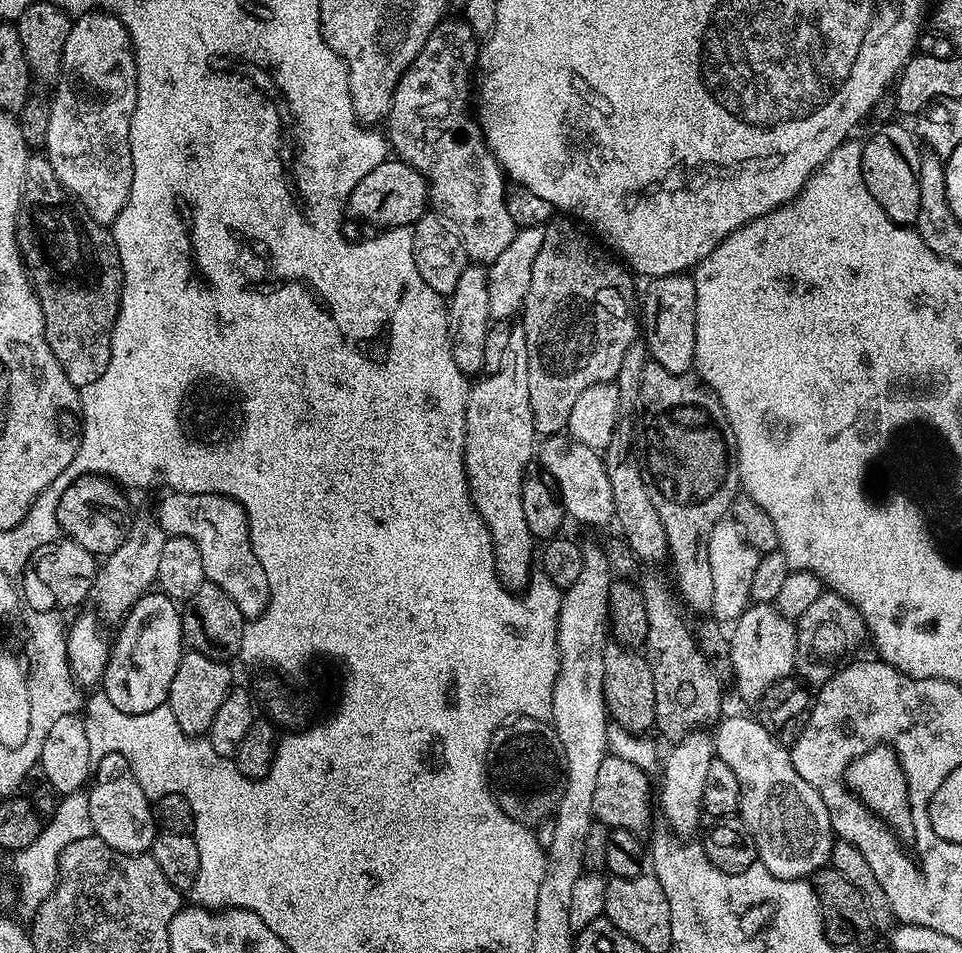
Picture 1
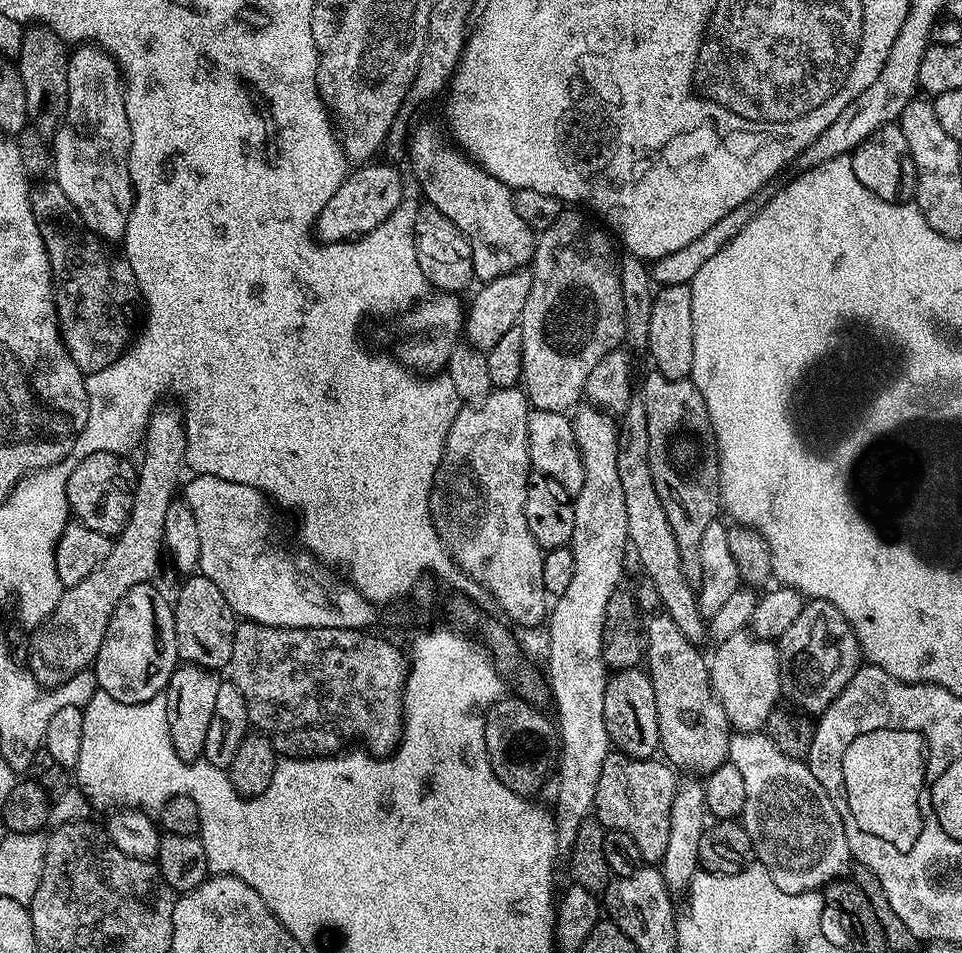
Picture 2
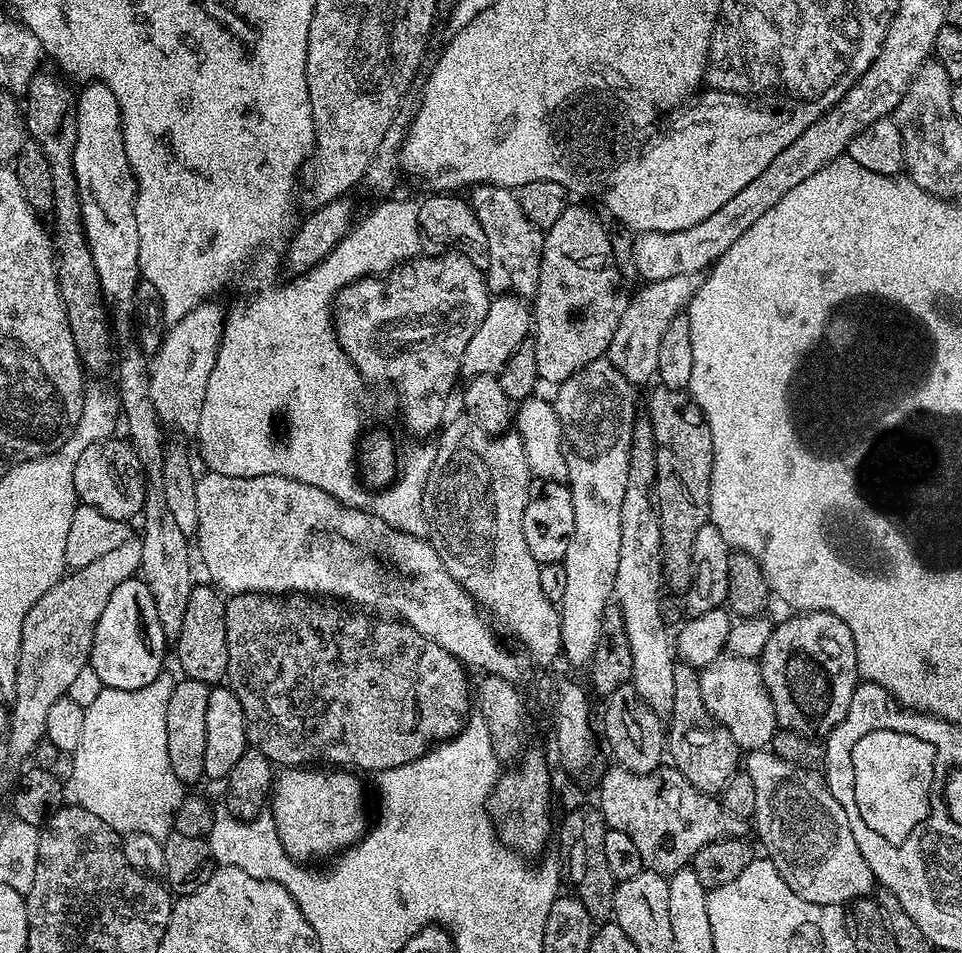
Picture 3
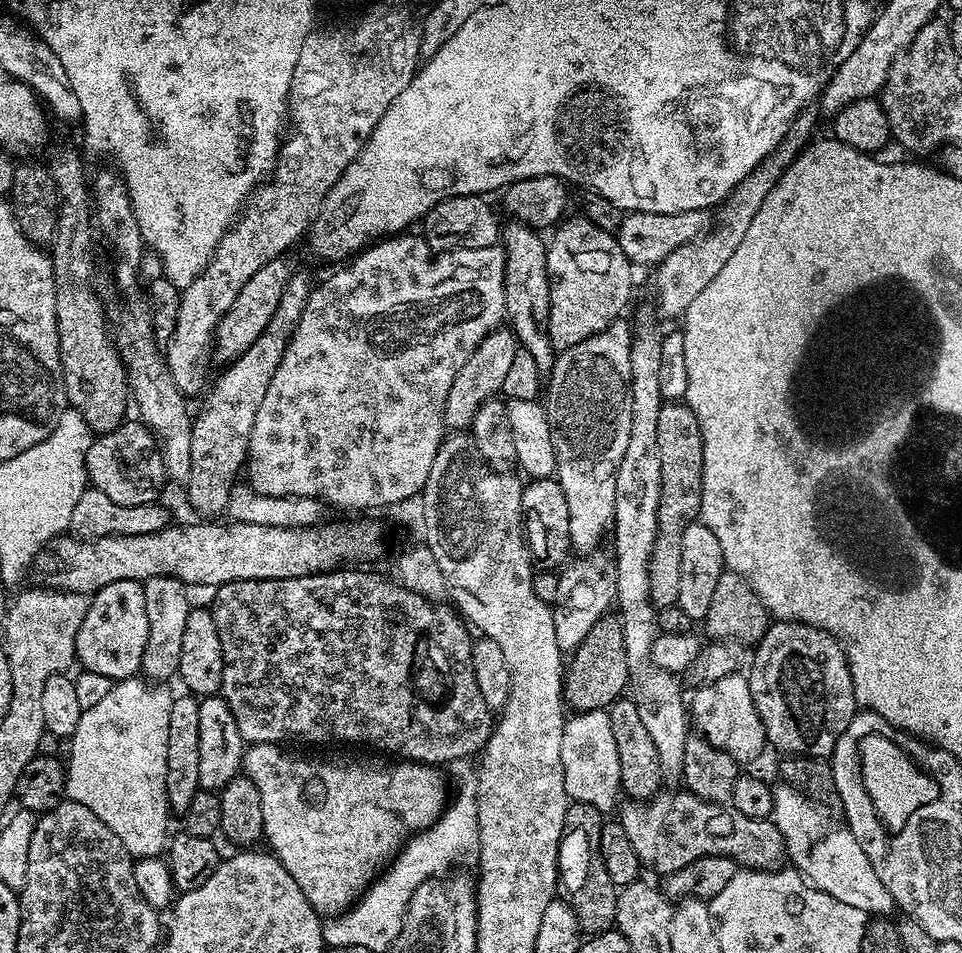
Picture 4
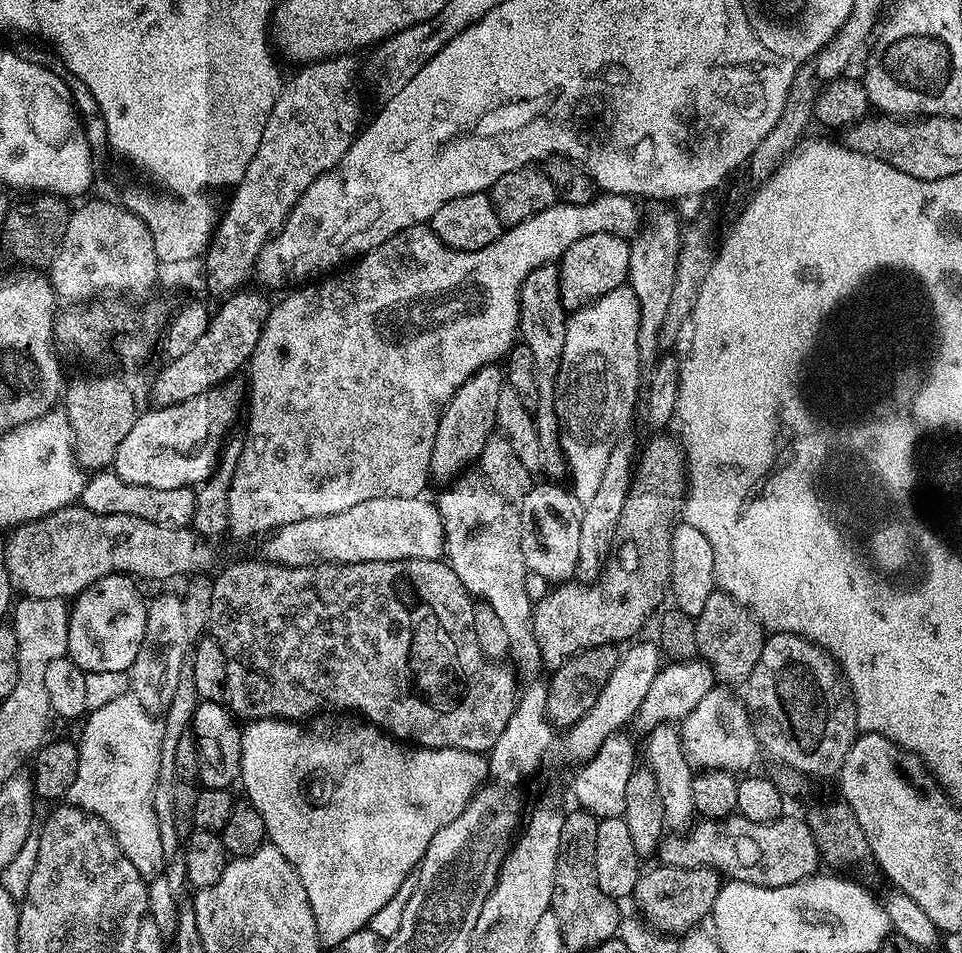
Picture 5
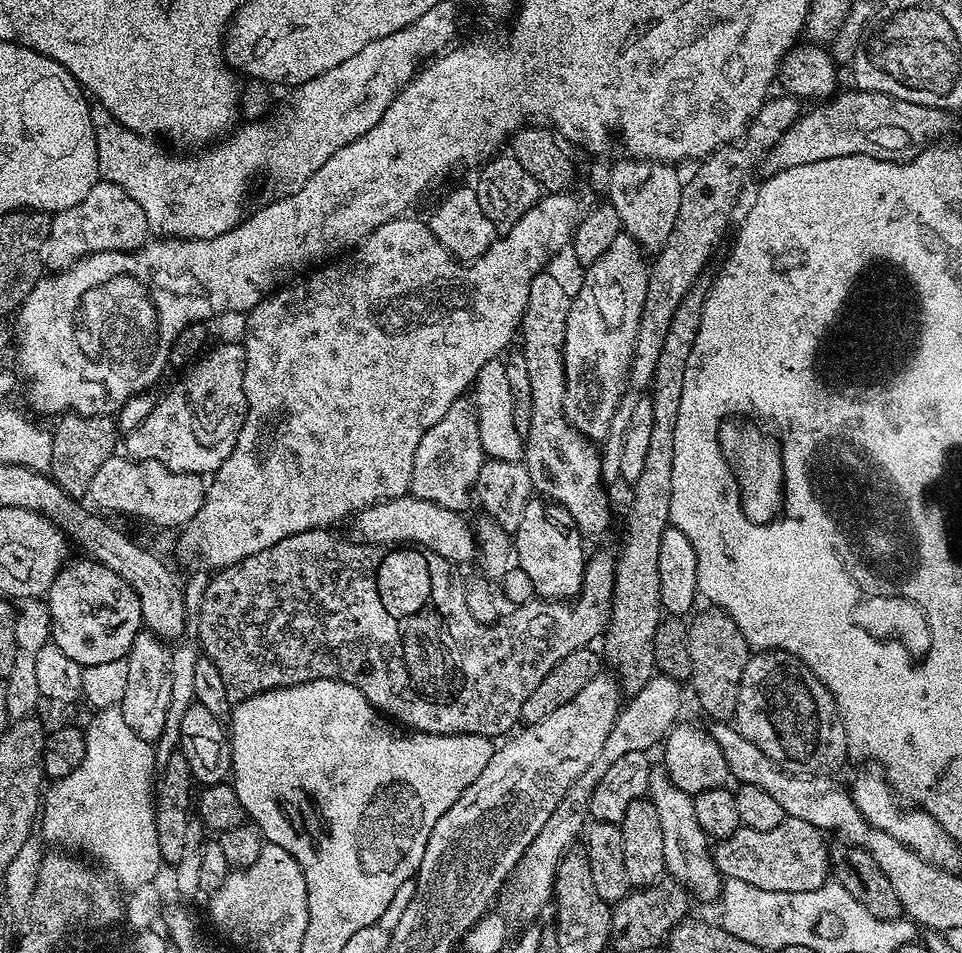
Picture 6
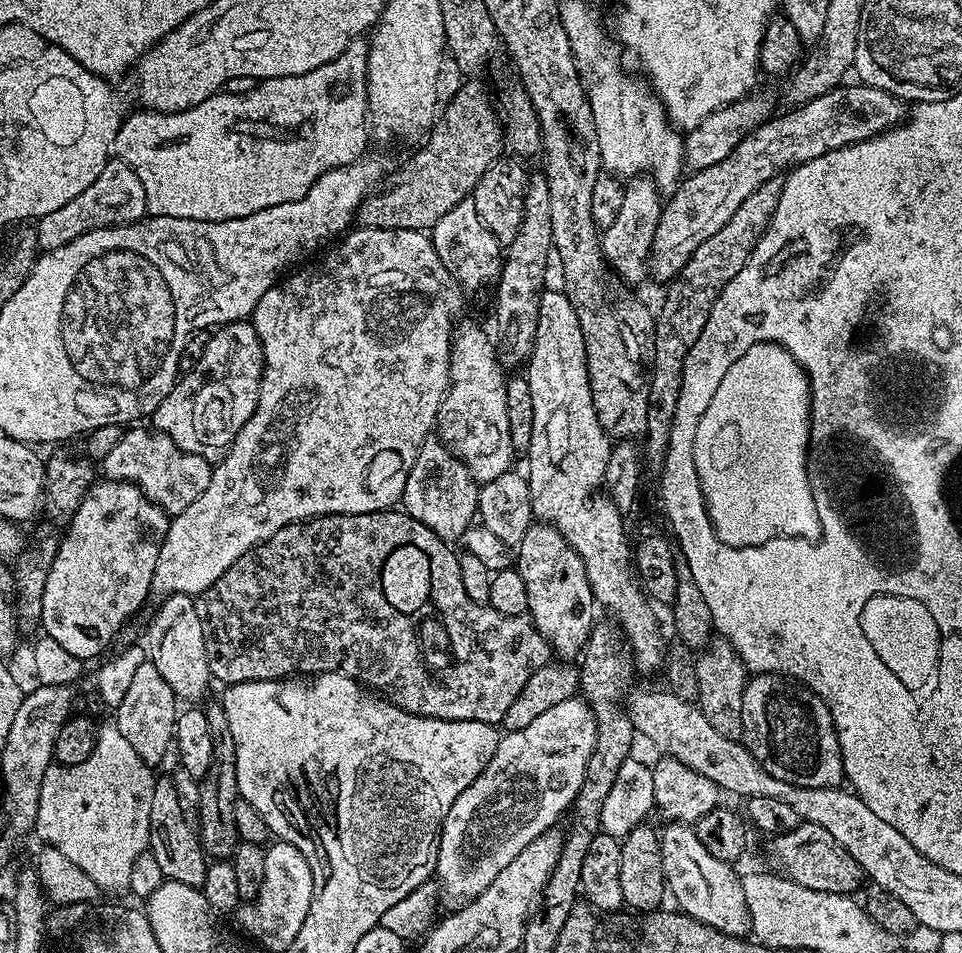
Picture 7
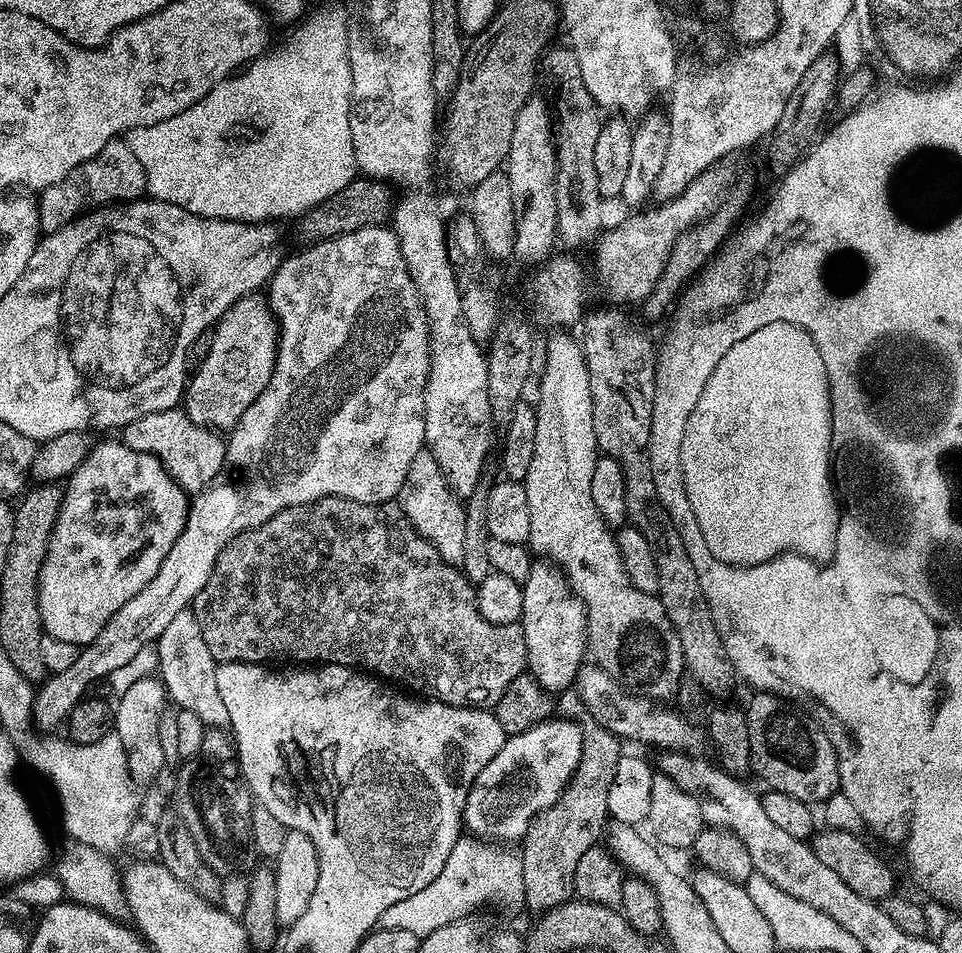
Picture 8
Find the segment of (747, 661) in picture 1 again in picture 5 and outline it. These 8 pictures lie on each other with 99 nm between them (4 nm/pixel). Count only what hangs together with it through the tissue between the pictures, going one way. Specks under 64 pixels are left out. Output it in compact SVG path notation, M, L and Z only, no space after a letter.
M728 686L712 688L710 694L706 694L706 698L702 698L702 702L698 702L698 706L694 706L694 710L690 710L690 714L685 716L679 725L678 731L682 742L682 750L693 769L717 768L723 772L744 774L751 769L748 767L755 762L756 755L761 755L762 749L760 743L756 741L756 735L752 729L752 719L748 716L748 709L745 708L743 699L737 693L735 696L732 692L735 691Z

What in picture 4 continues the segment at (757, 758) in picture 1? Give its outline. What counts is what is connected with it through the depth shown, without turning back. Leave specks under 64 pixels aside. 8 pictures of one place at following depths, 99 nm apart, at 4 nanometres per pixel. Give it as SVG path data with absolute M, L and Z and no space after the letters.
M783 782L777 783L772 790L772 815L770 817L773 824L778 826L778 830L784 839L784 851L787 859L792 860L792 864L797 873L815 891L830 894L832 900L846 902L848 908L862 910L872 918L891 917L896 908L894 898L886 886L882 886L882 878L874 874L874 866L870 866L870 858L866 858L866 850L858 846L858 838L848 829L847 823L835 820L833 809L827 808L825 804L819 804L817 800L809 800L803 792L792 785Z

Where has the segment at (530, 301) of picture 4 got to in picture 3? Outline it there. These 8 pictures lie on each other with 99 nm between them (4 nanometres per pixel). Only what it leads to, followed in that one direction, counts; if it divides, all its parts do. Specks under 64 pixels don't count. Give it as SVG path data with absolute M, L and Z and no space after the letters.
M477 184L471 189L470 203L476 211L482 234L486 234L486 279L493 293L521 298L536 295L538 270L542 262L544 232L522 214L516 193L510 188L499 188L493 184Z

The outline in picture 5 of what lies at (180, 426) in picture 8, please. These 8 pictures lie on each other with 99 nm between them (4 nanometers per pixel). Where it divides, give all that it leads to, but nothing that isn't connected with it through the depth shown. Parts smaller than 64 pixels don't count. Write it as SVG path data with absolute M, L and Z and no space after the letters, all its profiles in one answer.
M100 470L87 477L79 503L99 516L130 514L134 518L146 518L146 522L154 522L154 526L187 528L191 525L194 514L195 491L192 488L154 490L137 484L127 484L124 480L119 480L111 470Z

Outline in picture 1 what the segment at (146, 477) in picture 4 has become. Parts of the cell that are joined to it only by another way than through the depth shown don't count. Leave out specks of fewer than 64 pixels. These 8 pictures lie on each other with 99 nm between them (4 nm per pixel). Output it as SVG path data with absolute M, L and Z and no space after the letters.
M89 474L78 477L73 484L66 486L58 502L58 522L61 533L67 539L86 546L98 558L106 558L122 542L126 542L130 519L128 520L128 500L125 489L117 481L106 477Z

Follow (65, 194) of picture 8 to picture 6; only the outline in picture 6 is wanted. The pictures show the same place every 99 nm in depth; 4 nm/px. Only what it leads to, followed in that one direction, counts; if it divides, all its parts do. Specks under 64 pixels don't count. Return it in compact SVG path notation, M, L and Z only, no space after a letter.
M100 178L78 206L70 206L51 217L49 238L42 247L44 267L55 274L92 252L131 252L145 243L149 236L150 229L146 214L142 214L142 206L138 206L122 186Z

